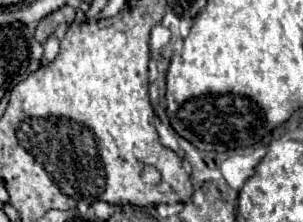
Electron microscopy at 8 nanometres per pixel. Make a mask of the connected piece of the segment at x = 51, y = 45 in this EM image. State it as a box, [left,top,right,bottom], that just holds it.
[42,36,60,66]

